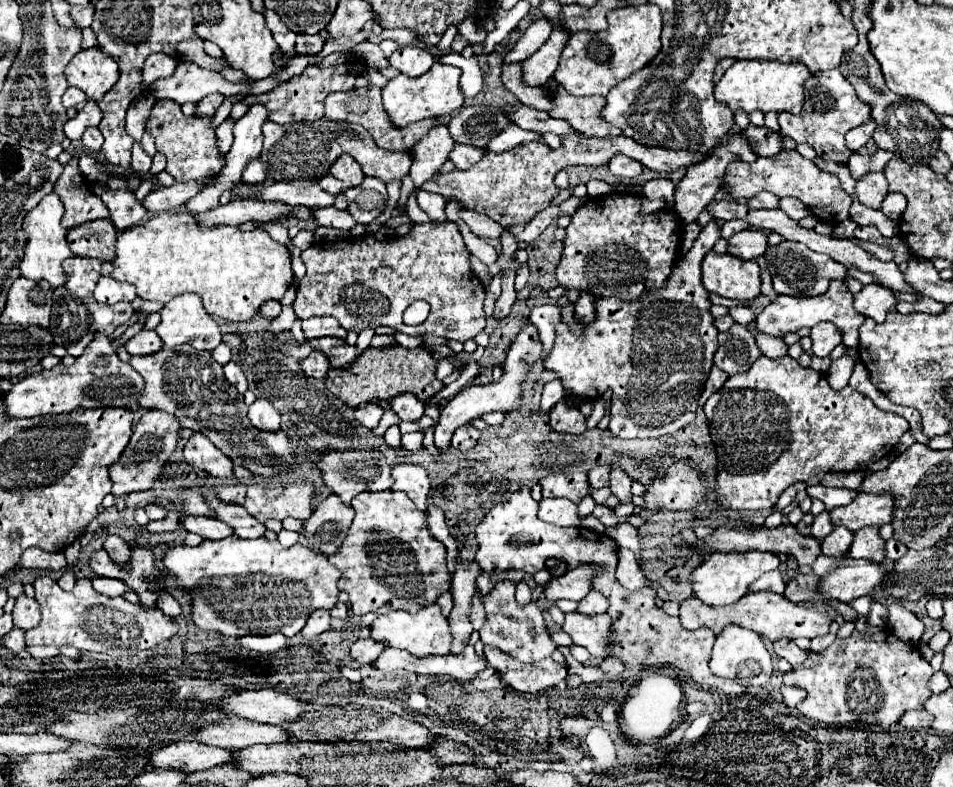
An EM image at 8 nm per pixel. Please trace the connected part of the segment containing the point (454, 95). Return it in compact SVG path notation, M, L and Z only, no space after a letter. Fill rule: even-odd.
M433 63L433 67L413 79L407 75L399 75L395 79L391 79L385 87L383 87L383 107L389 113L389 119L395 127L405 127L409 123L427 119L427 117L441 117L447 115L459 107L463 107L465 97L459 85L459 77L461 77L461 69L453 67L453 65L443 65L443 63Z

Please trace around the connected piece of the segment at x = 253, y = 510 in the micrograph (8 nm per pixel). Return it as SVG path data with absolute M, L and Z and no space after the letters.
M297 479L291 485L257 485L247 487L245 509L265 523L267 519L283 521L287 515L295 519L307 519L311 515L311 505L315 499L315 487L307 479Z

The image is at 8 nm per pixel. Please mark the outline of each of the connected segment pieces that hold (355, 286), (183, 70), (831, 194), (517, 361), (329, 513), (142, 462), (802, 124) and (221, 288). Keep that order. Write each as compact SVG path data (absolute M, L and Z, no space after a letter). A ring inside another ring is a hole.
M453 221L413 225L407 235L393 237L387 241L377 241L373 235L345 237L337 241L319 241L301 253L307 273L299 283L297 299L293 307L299 319L331 315L339 321L341 327L355 333L367 327L387 325L407 335L429 333L429 335L437 335L445 339L467 341L467 339L473 339L485 327L485 313L483 313L485 289L481 281L477 279L477 275L471 273L467 255L469 251L457 229L457 223ZM415 299L425 299L431 305L431 313L425 323L409 327L403 323L403 313Z
M185 61L177 65L171 77L153 81L149 85L149 93L157 99L171 99L183 105L187 101L197 103L211 93L221 93L225 97L239 95L239 99L243 99L249 91L247 91L247 81L229 83L227 79L221 77L221 73L213 73L213 71L197 67L191 61Z
M779 151L773 157L757 157L753 163L735 161L729 163L725 173L725 185L729 185L731 195L737 201L747 201L751 195L757 195L759 191L769 191L777 197L797 197L807 205L811 215L815 215L819 221L825 221L829 225L839 225L845 219L849 219L849 207L853 199L843 191L841 181L837 175L821 171L813 161L799 155L799 151Z
M523 319L519 333L517 333L517 337L513 339L513 343L509 347L507 359L503 363L503 375L499 377L499 381L493 381L493 383L487 383L487 385L477 385L477 387L473 387L473 385L471 387L465 387L461 393L457 393L443 407L441 417L439 417L439 423L435 425L435 447L447 449L449 443L451 443L451 435L453 435L453 431L459 425L471 423L473 419L481 419L483 415L493 413L493 411L509 413L509 411L519 409L521 407L521 401L523 401L523 383L527 381L527 377L529 377L531 367L535 365L535 361L541 359L541 351L543 351L543 343L539 341L537 327L529 319Z
M329 495L315 507L313 515L303 521L301 533L313 551L331 555L343 543L351 519L353 507L343 505L337 495Z
M147 411L135 425L135 431L129 439L129 445L121 453L121 459L109 467L109 477L113 481L111 493L115 497L125 497L129 493L141 493L151 489L161 475L161 467L169 461L171 453L177 447L179 429L179 421L173 415L167 415L165 411Z
M829 69L829 71L821 71L821 79L813 77L807 79L805 87L817 91L821 91L821 99L815 95L807 95L805 99L805 107L801 111L801 115L791 115L791 113L781 113L779 115L779 133L791 137L797 143L807 143L811 145L817 155L821 155L825 161L833 161L839 165L845 165L851 151L845 147L845 133L853 127L859 127L861 123L867 123L871 119L871 107L867 107L865 103L861 103L855 95L855 89L851 87L851 83L847 83L847 79L841 75L839 69Z
M185 211L161 213L143 225L121 231L111 277L135 285L137 295L149 301L169 303L175 295L195 293L203 299L209 315L227 321L251 319L265 301L279 301L293 283L289 249L273 241L265 229L241 231L229 225L205 229Z

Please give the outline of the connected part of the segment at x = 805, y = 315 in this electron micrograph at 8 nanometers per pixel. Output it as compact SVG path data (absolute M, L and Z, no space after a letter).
M831 281L827 293L817 297L789 297L779 295L775 301L771 301L759 315L757 315L757 329L775 337L781 337L787 331L797 331L801 327L815 327L819 321L831 321L837 325L837 329L843 335L845 347L855 349L859 345L859 325L865 321L861 313L853 307L853 293L847 289L845 281Z

